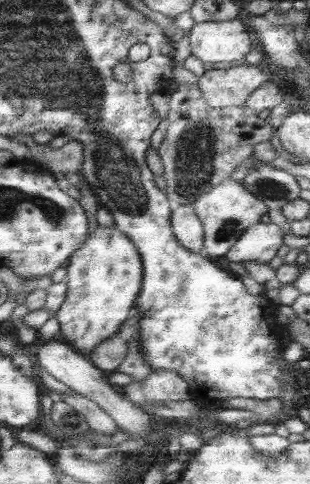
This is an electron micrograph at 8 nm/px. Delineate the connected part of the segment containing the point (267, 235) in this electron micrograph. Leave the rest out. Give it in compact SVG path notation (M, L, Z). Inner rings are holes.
M259 222L249 226L225 256L232 262L254 260L269 264L282 246L284 234L277 224Z

